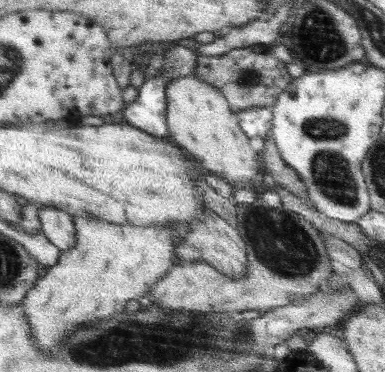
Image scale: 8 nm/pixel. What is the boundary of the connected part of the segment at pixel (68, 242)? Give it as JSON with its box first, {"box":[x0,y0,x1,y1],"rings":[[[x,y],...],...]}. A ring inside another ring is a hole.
{"box":[38,207,77,252],"rings":[[[40,207],[38,211],[41,231],[61,252],[69,250],[77,242],[77,230],[69,211],[55,207]]]}

